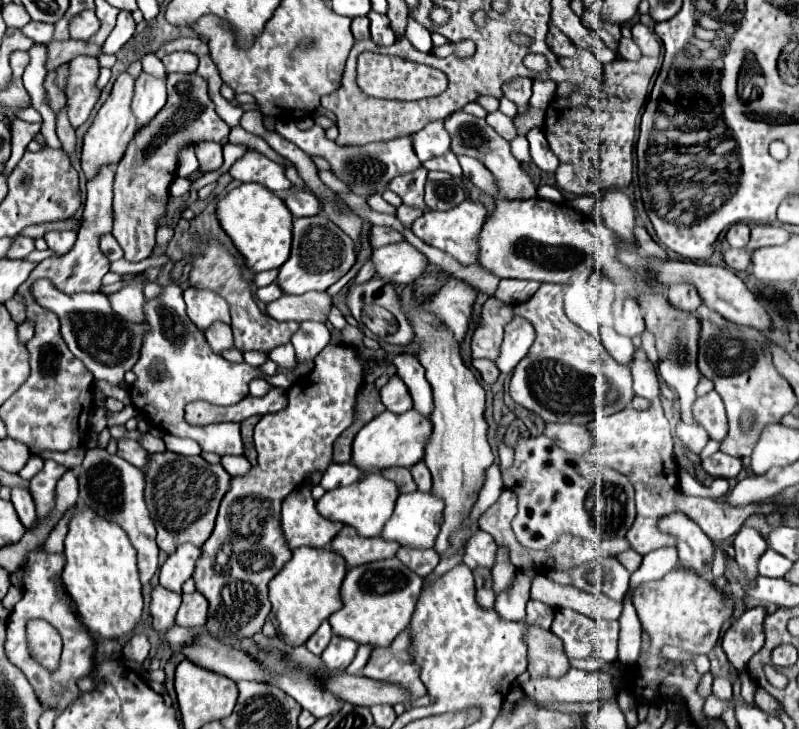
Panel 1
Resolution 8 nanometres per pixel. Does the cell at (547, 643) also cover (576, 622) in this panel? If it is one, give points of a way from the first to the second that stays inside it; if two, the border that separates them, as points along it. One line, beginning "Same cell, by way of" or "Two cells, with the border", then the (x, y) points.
Two cells, with the border (549, 630), (552, 631), (552, 633), (556, 635), (556, 637), (559, 637), (561, 639), (565, 654), (568, 656), (568, 659)

